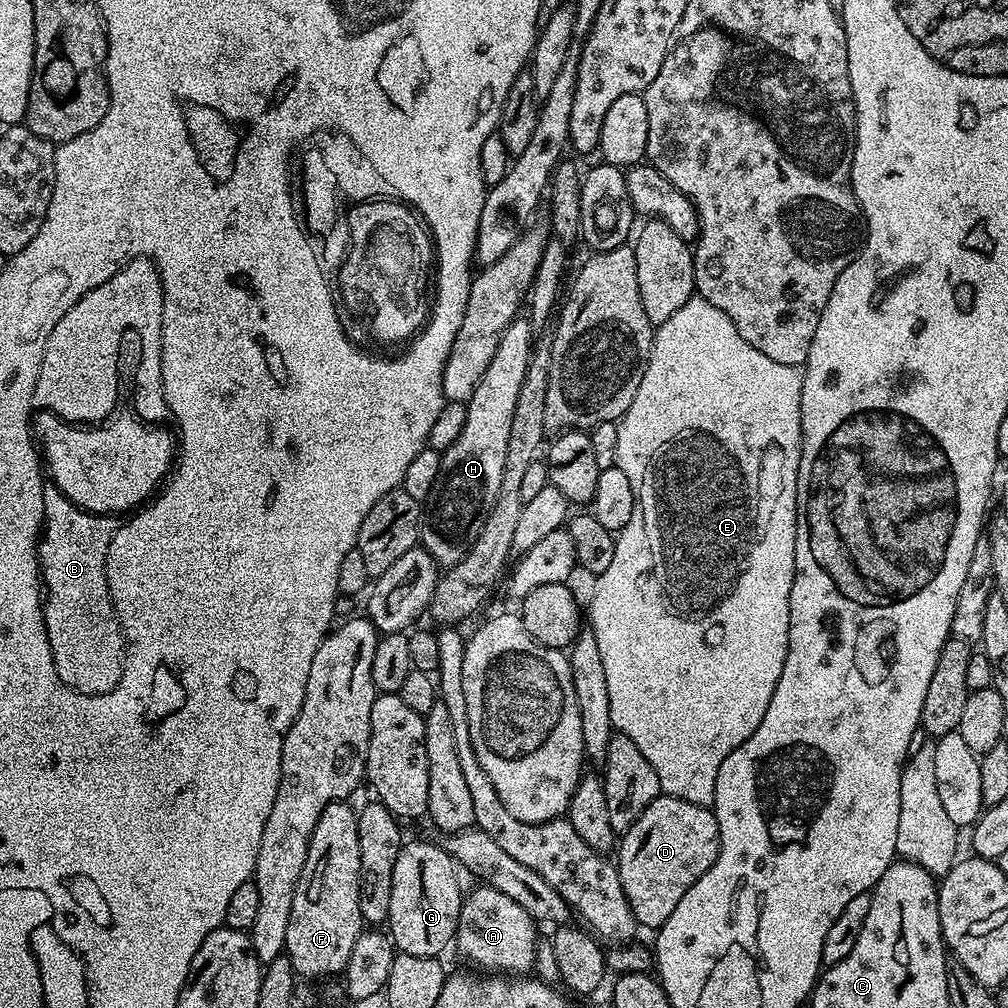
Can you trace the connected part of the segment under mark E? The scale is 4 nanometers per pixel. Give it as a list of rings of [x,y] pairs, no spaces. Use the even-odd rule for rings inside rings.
[[[699,294],[693,295],[692,299],[682,306],[682,310],[674,310],[666,322],[662,322],[655,329],[652,337],[652,353],[648,359],[646,370],[642,374],[642,382],[638,386],[638,394],[634,394],[634,402],[626,410],[626,414],[620,417],[616,429],[618,430],[618,450],[616,451],[615,467],[630,478],[630,486],[634,490],[636,505],[634,516],[630,522],[616,536],[616,549],[610,566],[606,566],[604,572],[595,577],[596,585],[592,588],[592,624],[590,630],[598,638],[598,654],[602,654],[602,667],[606,669],[606,691],[610,693],[610,722],[613,729],[619,735],[630,738],[638,750],[642,750],[642,758],[654,766],[654,774],[658,774],[660,791],[665,796],[682,798],[686,802],[694,802],[703,808],[709,807],[714,798],[714,786],[718,778],[718,770],[722,762],[726,762],[726,754],[730,754],[746,738],[758,730],[758,722],[762,722],[762,714],[766,714],[766,706],[770,706],[770,698],[774,694],[774,686],[778,686],[778,678],[782,674],[782,666],[786,662],[788,653],[788,631],[790,630],[790,590],[796,573],[796,483],[798,482],[798,466],[800,465],[800,403],[802,402],[802,386],[804,385],[803,371],[797,365],[774,362],[774,358],[766,358],[762,350],[754,350],[742,334],[734,326],[734,322],[718,306],[710,306]]]

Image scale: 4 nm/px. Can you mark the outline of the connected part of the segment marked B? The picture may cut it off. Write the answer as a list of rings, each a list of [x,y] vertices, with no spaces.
[[[48,482],[44,486],[44,526],[40,533],[38,541],[38,575],[42,581],[42,611],[44,613],[44,632],[48,636],[48,641],[52,647],[52,657],[54,658],[54,666],[58,678],[62,678],[62,682],[66,682],[68,688],[72,688],[75,692],[80,692],[84,696],[97,696],[98,694],[106,694],[110,690],[114,690],[118,686],[118,682],[124,673],[124,635],[120,629],[120,623],[116,617],[116,611],[112,605],[112,596],[108,592],[108,579],[106,578],[106,558],[110,550],[110,542],[114,538],[114,534],[118,534],[121,517],[116,514],[101,514],[98,512],[86,512],[74,502],[70,502],[70,498],[66,498],[66,494],[61,488],[57,488],[55,484]]]

